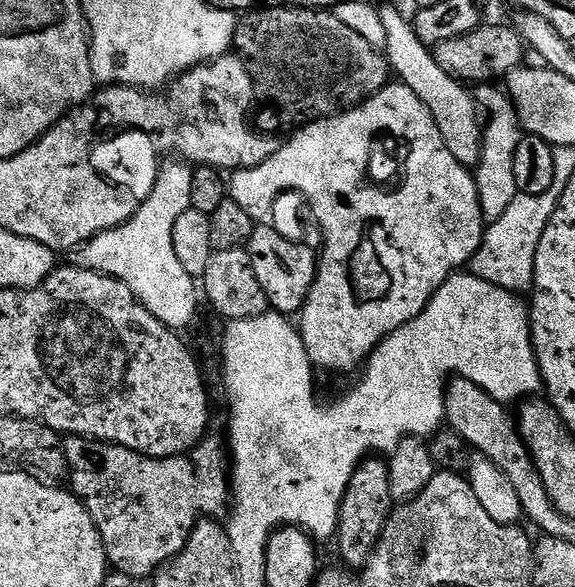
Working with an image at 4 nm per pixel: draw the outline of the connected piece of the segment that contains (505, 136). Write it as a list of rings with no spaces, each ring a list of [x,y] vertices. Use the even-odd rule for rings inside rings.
[[[481,84],[475,90],[477,104],[485,109],[487,121],[484,125],[482,153],[475,168],[479,204],[487,224],[493,223],[506,213],[506,208],[519,195],[514,174],[514,154],[522,138],[522,125],[516,115],[516,108],[503,88],[495,84]]]

